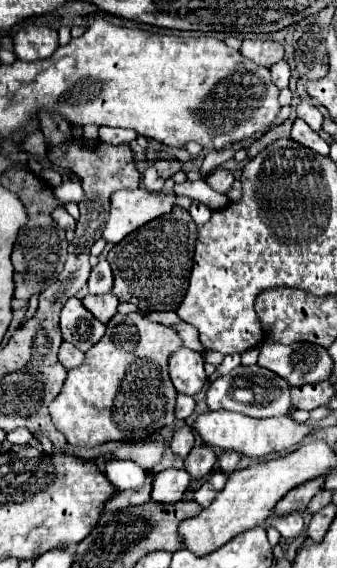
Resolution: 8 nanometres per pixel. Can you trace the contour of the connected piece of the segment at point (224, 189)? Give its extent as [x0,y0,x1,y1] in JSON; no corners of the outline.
[206,167,234,193]

